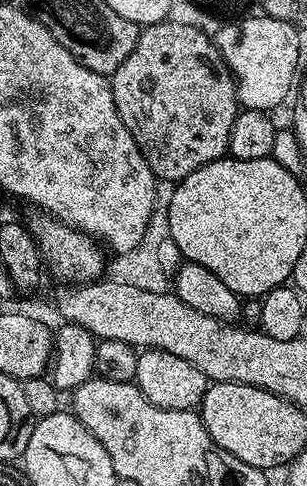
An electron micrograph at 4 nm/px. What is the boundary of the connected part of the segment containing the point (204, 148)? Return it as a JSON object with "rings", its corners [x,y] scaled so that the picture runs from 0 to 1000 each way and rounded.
{"rings":[[[550,39],[466,53],[436,105],[410,113],[410,130],[358,152],[358,173],[384,237],[423,278],[436,278],[511,368],[583,377],[606,360],[645,352],[645,344],[671,344],[743,315],[749,270],[788,218],[769,204],[769,167],[700,82],[651,56]]]}

